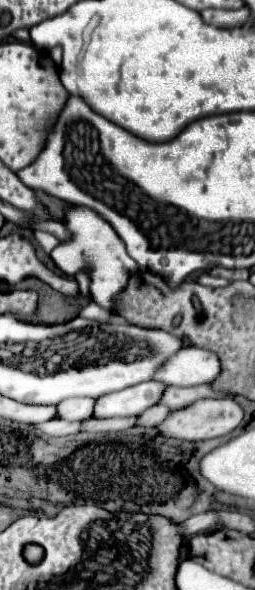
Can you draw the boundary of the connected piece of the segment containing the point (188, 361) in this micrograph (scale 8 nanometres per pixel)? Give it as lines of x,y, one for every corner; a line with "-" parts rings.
188,346
176,352
168,364
160,370
160,376
156,380
168,384
168,386
198,386
198,384
210,384
218,378
222,372
222,364
218,354

